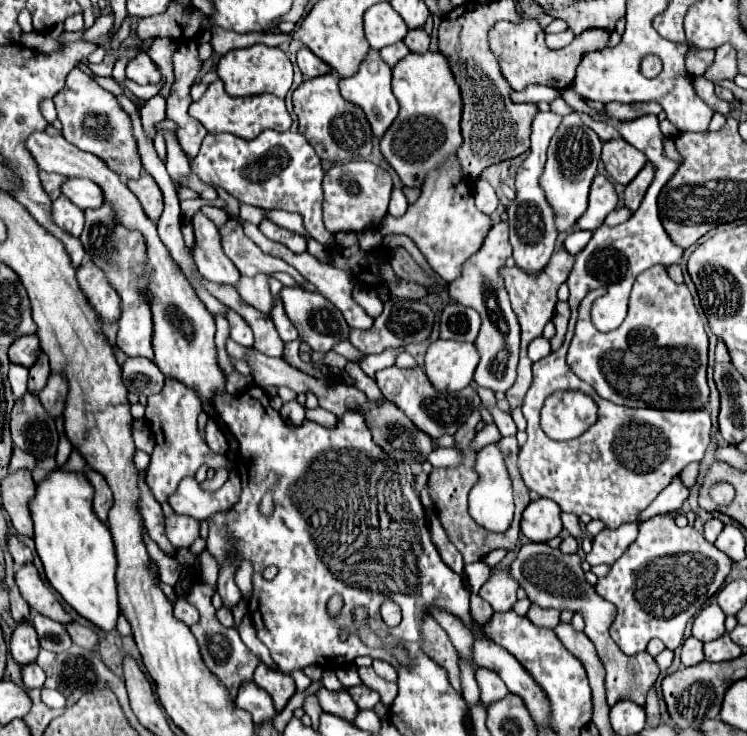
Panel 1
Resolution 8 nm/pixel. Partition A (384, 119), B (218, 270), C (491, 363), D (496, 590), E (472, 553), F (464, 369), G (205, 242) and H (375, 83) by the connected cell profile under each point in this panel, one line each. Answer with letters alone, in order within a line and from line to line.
A H
B G
C
D
E
F

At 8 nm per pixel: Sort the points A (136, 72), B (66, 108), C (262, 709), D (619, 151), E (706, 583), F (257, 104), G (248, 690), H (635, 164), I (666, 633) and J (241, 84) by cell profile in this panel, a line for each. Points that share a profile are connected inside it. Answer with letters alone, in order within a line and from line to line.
A
B
C G
D H
E I
F
J

